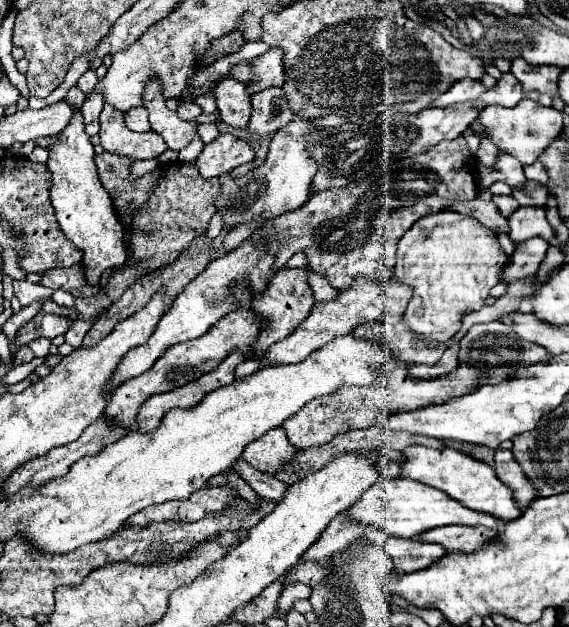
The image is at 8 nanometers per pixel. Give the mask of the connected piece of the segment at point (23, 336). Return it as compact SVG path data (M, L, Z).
M38 311L38 315L34 319L30 319L26 325L20 327L20 331L16 335L16 345L26 345L38 337L54 339L56 335L64 335L68 331L68 327L70 327L70 321L66 317Z

